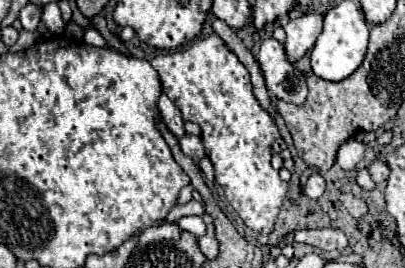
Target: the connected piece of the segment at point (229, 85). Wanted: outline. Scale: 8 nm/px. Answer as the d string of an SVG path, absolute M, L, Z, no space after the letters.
M215 35L195 41L189 49L161 53L151 65L159 73L163 93L181 109L183 121L193 121L201 127L207 157L215 167L215 181L225 189L231 207L249 229L269 235L289 185L271 167L271 145L279 137L279 129L255 99L245 65Z

